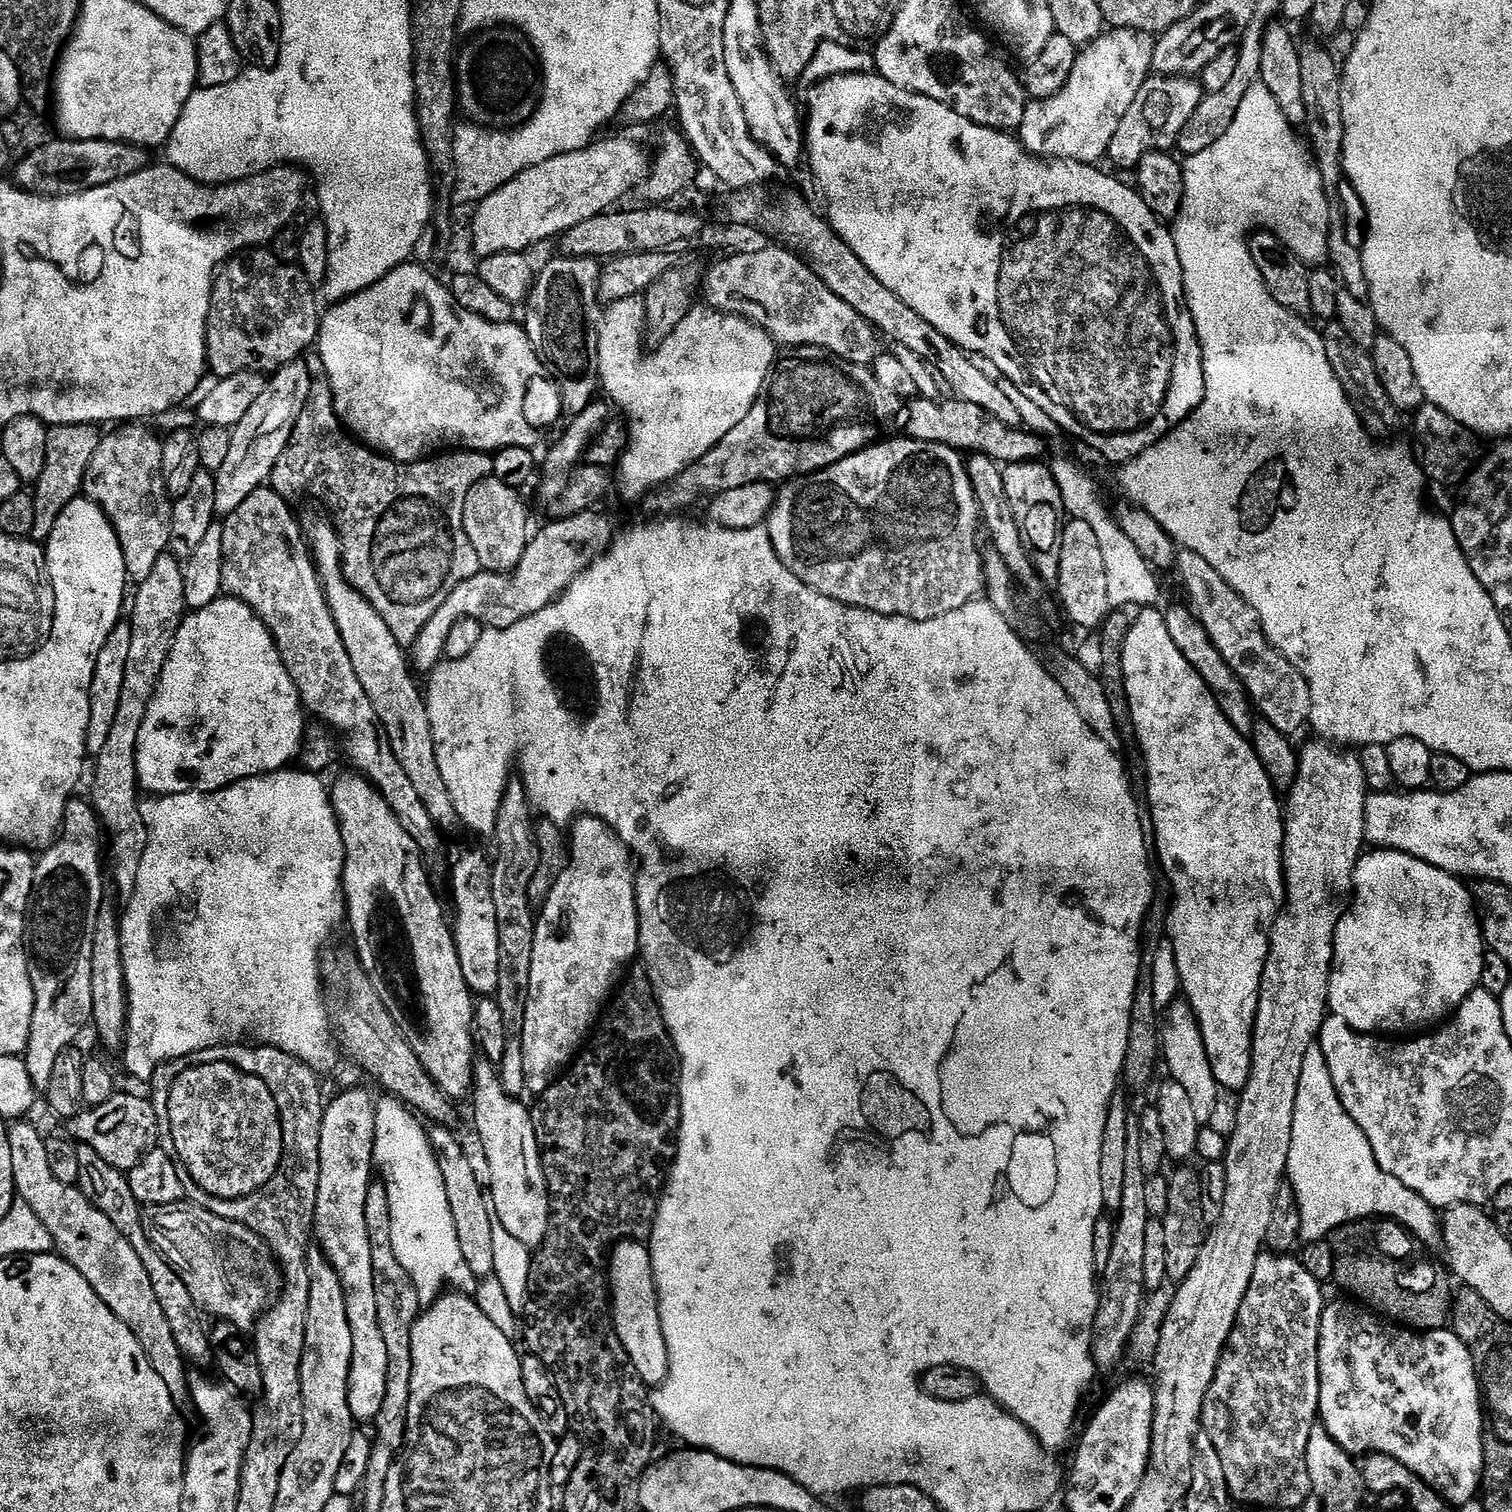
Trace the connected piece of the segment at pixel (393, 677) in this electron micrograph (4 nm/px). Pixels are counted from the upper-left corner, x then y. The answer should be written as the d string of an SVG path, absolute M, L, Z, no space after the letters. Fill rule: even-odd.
M312 516L306 524L306 544L310 549L310 555L316 566L316 574L320 578L320 586L324 589L324 597L328 599L328 605L332 611L334 622L338 626L339 633L342 635L343 645L346 646L347 654L350 656L351 665L358 680L362 683L362 688L366 691L366 696L370 698L370 704L374 712L378 714L379 722L384 728L391 749L394 750L398 762L402 763L402 768L406 774L410 774L410 782L414 782L414 790L422 797L431 797L433 792L436 797L427 801L430 810L430 818L434 818L437 825L456 824L458 817L456 807L453 806L451 798L445 794L444 783L438 770L436 761L436 747L433 745L432 727L430 726L428 705L423 693L420 692L410 674L410 670L404 658L403 647L394 638L393 631L386 626L382 614L374 610L374 606L368 601L357 588L344 576L344 551L340 545L340 534L336 531L335 523L331 519L323 520L320 516Z

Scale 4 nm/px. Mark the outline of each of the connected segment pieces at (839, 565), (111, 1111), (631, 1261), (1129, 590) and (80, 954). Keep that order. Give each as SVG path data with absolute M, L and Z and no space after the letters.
M909 438L877 442L863 448L853 456L842 458L820 472L811 472L809 476L798 476L789 480L779 489L776 503L766 521L768 536L772 539L778 558L806 586L818 590L824 596L834 598L838 602L848 604L852 608L865 608L887 616L901 616L911 620L929 620L942 614L950 614L950 610L958 610L958 606L966 606L966 602L977 599L985 591L984 557L980 544L976 541L976 531L982 528L980 507L972 489L972 477L969 470L964 469L965 458L955 448L934 441L920 441Z
M113 1094L106 1102L81 1111L79 1116L71 1117L67 1121L69 1132L67 1135L81 1145L84 1143L85 1149L97 1152L109 1168L113 1170L132 1168L157 1143L155 1112L157 1109L153 1101L148 1100L143 1100L140 1096Z
M625 1238L613 1244L607 1261L608 1295L612 1325L638 1374L646 1386L658 1386L668 1373L666 1338L662 1334L660 1311L656 1301L656 1283L647 1243Z
M1060 460L1057 464L1053 463L1051 470L1064 503L1063 511L1069 517L1086 522L1086 526L1090 526L1090 530L1094 530L1094 534L1098 534L1098 547L1102 549L1102 562L1106 562L1106 594L1109 605L1118 608L1155 605L1157 603L1157 573L1145 564L1142 554L1138 554L1134 542L1130 542L1130 538L1126 538L1126 534L1122 534L1110 508L1100 501L1091 474L1083 472L1072 460Z
M73 798L68 801L66 810L64 811L64 823L62 825L62 831L59 833L58 839L47 849L48 852L44 857L39 857L36 860L36 873L32 879L32 891L30 893L30 903L28 905L27 915L32 916L45 928L45 932L36 932L27 937L26 944L30 949L30 965L29 970L30 982L33 983L34 988L34 1012L33 1012L33 1024L30 1026L30 1036L27 1048L22 1056L22 1059L26 1062L27 1070L30 1073L30 1080L34 1084L38 1092L47 1091L50 1084L51 1071L54 1070L55 1059L58 1058L58 1054L62 1050L71 1047L76 1041L76 1035L80 1032L80 1027L85 1023L86 1025L92 1019L92 991L90 990L90 978L92 977L92 949L89 941L86 939L86 928L84 932L84 872L80 869L78 861L72 857L72 852L96 852L100 848L100 834L102 835L101 821L98 819L96 809L92 807L91 803L87 799L79 800L79 798Z

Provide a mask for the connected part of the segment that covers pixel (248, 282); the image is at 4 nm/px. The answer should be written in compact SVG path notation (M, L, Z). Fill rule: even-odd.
M245 250L224 261L212 281L212 305L208 315L208 363L213 377L223 378L257 371L275 374L287 364L299 361L308 347L317 343L321 313L316 313L318 296L312 293L313 281L295 263L283 264L268 250Z

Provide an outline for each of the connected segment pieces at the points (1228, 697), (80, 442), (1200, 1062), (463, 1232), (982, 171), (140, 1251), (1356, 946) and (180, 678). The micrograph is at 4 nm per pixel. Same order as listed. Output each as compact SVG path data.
M1183 607L1167 609L1164 612L1164 625L1166 630L1170 630L1170 638L1174 638L1174 646L1178 646L1178 650L1182 650L1186 662L1190 662L1190 666L1194 666L1194 670L1198 670L1198 674L1214 694L1222 714L1226 714L1228 721L1244 737L1251 737L1254 723L1254 705L1248 699L1248 692L1244 689L1244 683L1234 674L1234 670L1230 670L1230 666L1222 658L1222 654L1218 654L1210 634L1206 634L1206 630L1200 625L1200 619L1196 617L1191 607Z
M58 424L49 431L46 442L46 466L34 484L36 505L31 539L37 542L47 541L62 510L66 510L66 506L70 506L70 502L81 495L90 458L94 458L94 450L99 446L101 439L101 429L95 424Z
M1176 1002L1167 1009L1168 1025L1162 1028L1162 1060L1168 1063L1171 1079L1186 1086L1186 1094L1194 1106L1194 1118L1202 1126L1213 1123L1212 1115L1216 1112L1216 1103L1222 1095L1214 1074L1210 1070L1210 1062L1206 1058L1206 1046L1202 1042L1202 1030L1193 1014L1191 1006L1186 1002Z
M444 1126L433 1127L429 1131L429 1140L435 1152L436 1161L442 1171L443 1186L446 1190L447 1202L454 1217L454 1226L458 1233L459 1249L465 1266L476 1275L477 1279L491 1277L494 1273L494 1255L492 1234L495 1230L494 1220L484 1193L478 1184L476 1174L468 1160L461 1144L455 1136Z
M879 74L830 77L815 85L813 92L816 93L808 104L808 116L806 112L806 164L812 167L828 199L826 219L833 230L886 290L894 290L910 310L922 314L950 342L969 354L985 356L1001 372L999 375L1014 382L1026 394L1029 405L1039 409L1051 423L1053 420L1062 431L1120 466L1164 439L1204 401L1204 359L1194 318L1184 298L1184 271L1176 243L1169 225L1154 215L1131 183L1123 184L1096 164L1033 156L1015 135L976 124L950 106L899 88Z
M120 1182L116 1188L117 1200L112 1205L107 1205L106 1211L111 1220L115 1220L120 1232L134 1246L138 1258L142 1258L142 1264L146 1266L146 1274L150 1274L150 1286L154 1286L154 1294L158 1294L158 1302L162 1302L162 1314L166 1314L166 1322L170 1322L170 1330L174 1334L174 1342L180 1347L180 1352L189 1361L196 1364L204 1364L211 1361L214 1356L214 1348L210 1343L210 1336L204 1333L205 1317L200 1307L194 1302L190 1290L186 1290L186 1282L172 1269L171 1264L164 1259L164 1255L148 1241L148 1234L144 1230L141 1217L132 1211L138 1208L136 1199L131 1196L127 1183Z
M1391 850L1368 851L1365 851L1358 863L1356 863L1356 873L1352 879L1354 891L1351 893L1350 903L1343 909L1340 921L1336 927L1336 933L1334 934L1332 969L1328 975L1328 1008L1331 1015L1342 1018L1342 1022L1349 1024L1356 1032L1363 1032L1365 1034L1408 1032L1404 1034L1416 1034L1421 1030L1431 1029L1433 1026L1439 1025L1445 1018L1451 1017L1463 1000L1480 983L1480 975L1486 965L1486 959L1484 959L1486 945L1480 931L1480 921L1477 913L1474 911L1474 896L1469 889L1468 892L1464 889L1465 881L1461 877L1451 876L1448 872L1438 870L1438 866L1430 866L1410 854Z
M225 595L221 599L210 602L210 606L189 611L187 615L185 615L184 619L180 621L180 629L177 630L176 636L170 646L169 654L166 658L165 668L162 670L160 681L157 684L156 693L153 694L153 698L149 703L148 709L146 710L145 717L142 720L141 729L138 730L136 756L139 787L148 794L171 794L173 792L217 792L220 788L227 788L229 784L236 784L239 780L248 780L251 776L262 776L265 772L279 772L287 769L289 765L291 765L288 763L295 758L296 751L298 751L297 756L301 751L300 743L304 740L304 716L306 717L306 712L300 702L300 691L298 691L298 689L294 686L294 682L290 678L290 674L286 670L286 666L280 657L280 651L276 648L274 638L268 632L268 627L257 618L254 614L254 610L250 610L250 606L246 606L243 602L241 602L241 600L236 600L232 596Z

